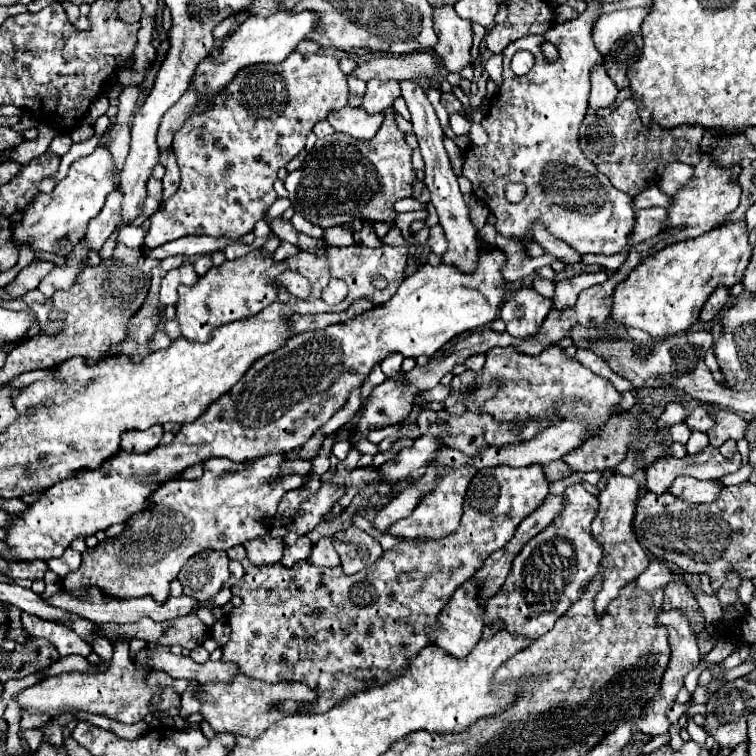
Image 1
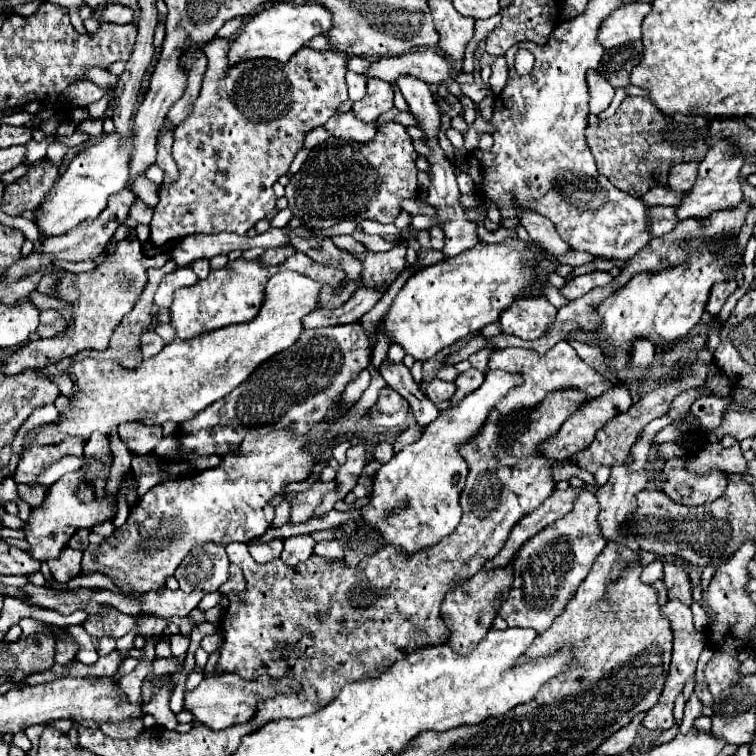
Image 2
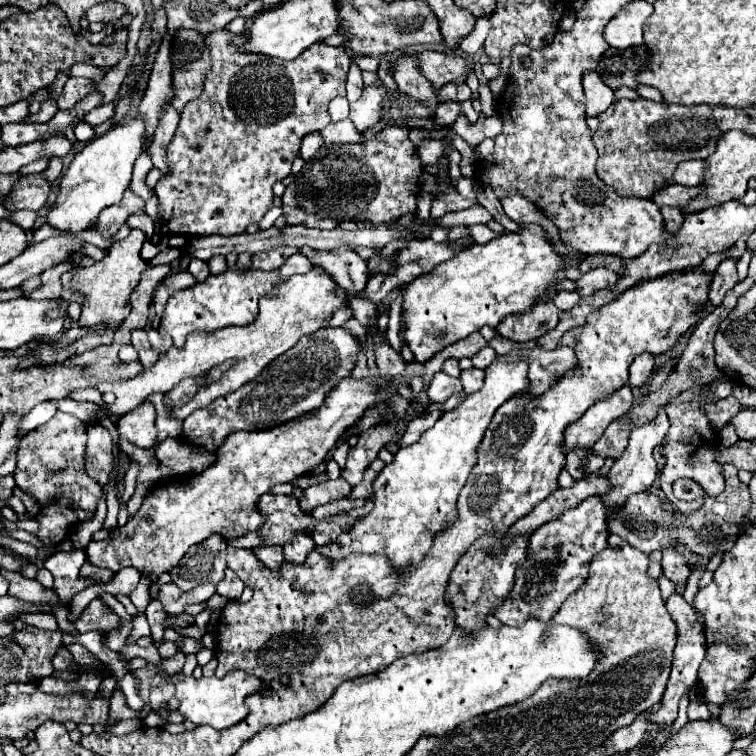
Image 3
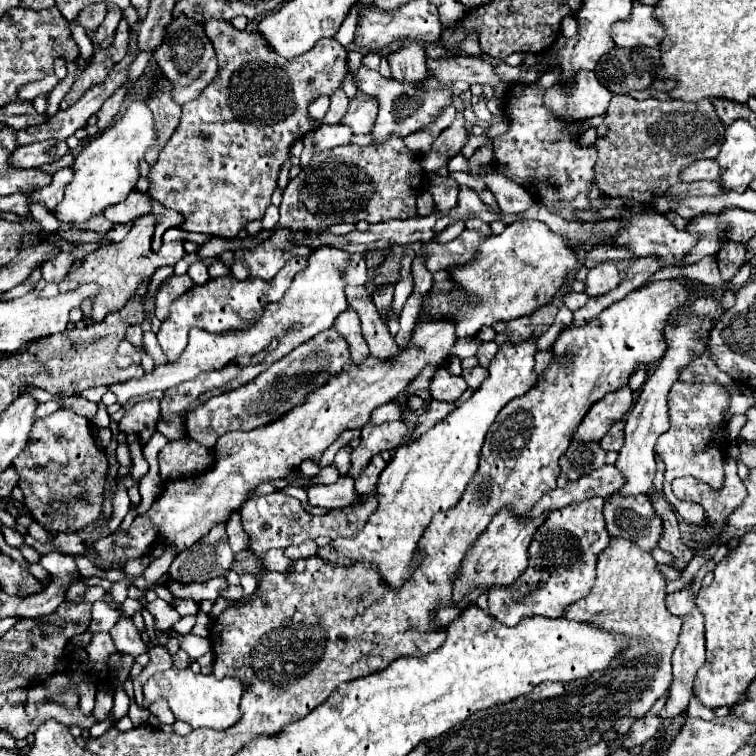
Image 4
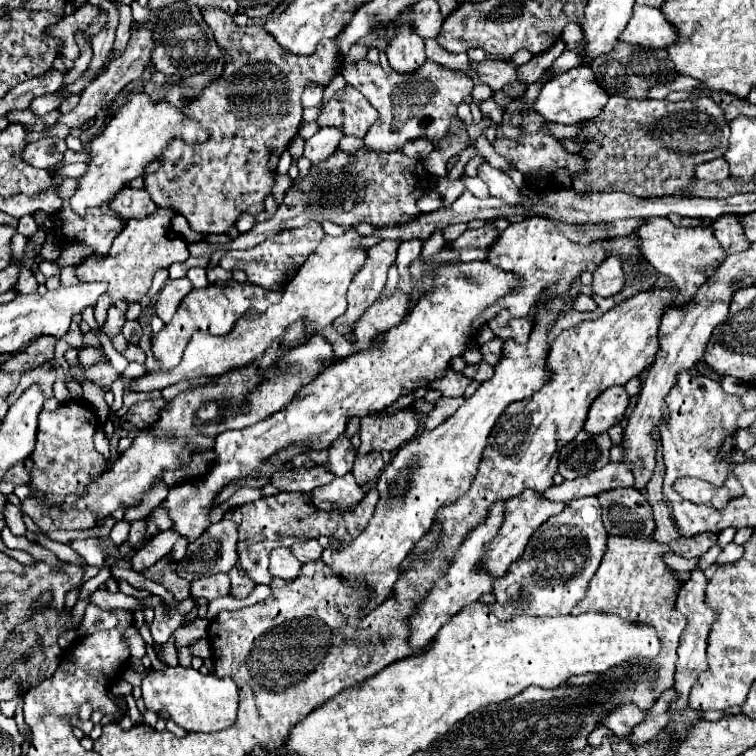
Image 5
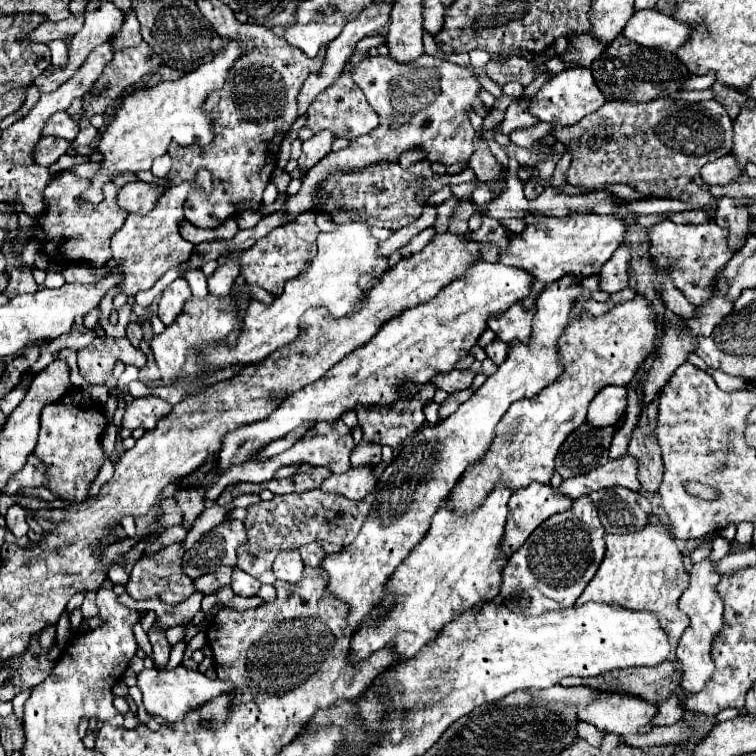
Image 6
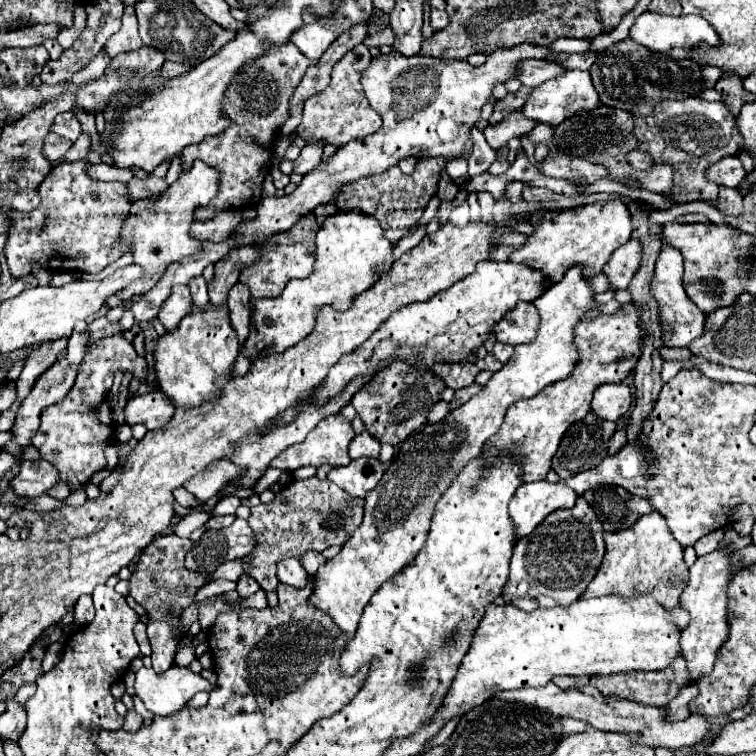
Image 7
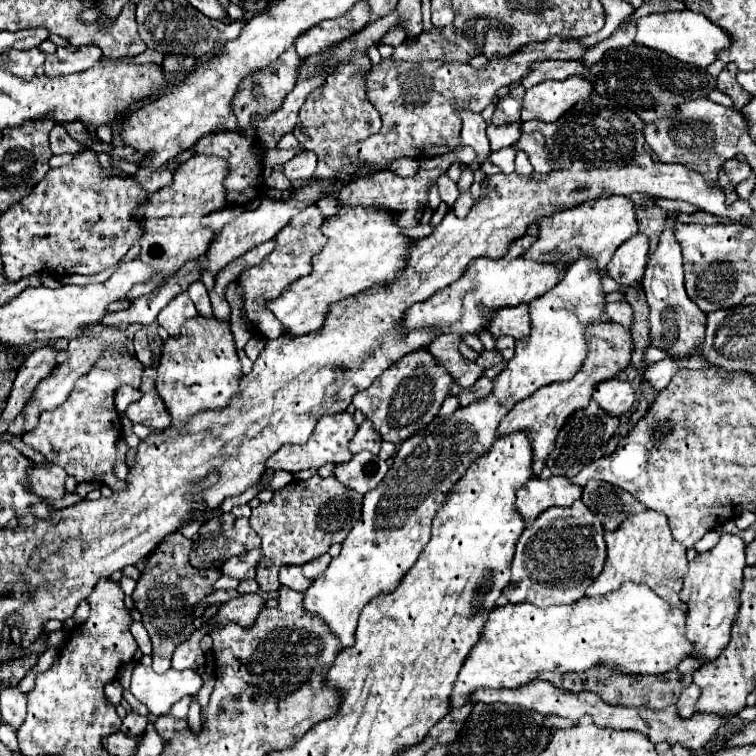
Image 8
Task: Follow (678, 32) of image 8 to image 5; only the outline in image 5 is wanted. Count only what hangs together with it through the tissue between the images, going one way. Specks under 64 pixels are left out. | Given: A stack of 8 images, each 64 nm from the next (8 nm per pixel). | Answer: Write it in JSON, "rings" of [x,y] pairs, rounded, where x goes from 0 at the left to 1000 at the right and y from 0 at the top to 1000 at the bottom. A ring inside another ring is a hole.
{"rings":[[[841,5],[831,34],[820,45],[820,53],[836,61],[878,63],[894,56],[894,40],[881,29],[870,11]]]}

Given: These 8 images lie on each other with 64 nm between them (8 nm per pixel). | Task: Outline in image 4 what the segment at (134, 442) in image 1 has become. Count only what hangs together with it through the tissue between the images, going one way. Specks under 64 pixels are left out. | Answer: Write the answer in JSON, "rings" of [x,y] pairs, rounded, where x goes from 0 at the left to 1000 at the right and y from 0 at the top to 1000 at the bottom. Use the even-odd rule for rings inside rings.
{"rings":[[[188,529],[167,542],[156,566],[164,574],[180,574],[185,587],[190,590],[190,587],[196,587],[198,577],[206,571],[209,550],[212,550],[212,532],[209,529]]]}

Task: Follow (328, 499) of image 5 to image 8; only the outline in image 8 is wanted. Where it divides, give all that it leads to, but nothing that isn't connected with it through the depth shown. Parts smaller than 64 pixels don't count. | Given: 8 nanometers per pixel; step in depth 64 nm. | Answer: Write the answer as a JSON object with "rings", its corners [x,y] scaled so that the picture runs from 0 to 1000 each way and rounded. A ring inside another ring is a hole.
{"rings":[[[476,598],[466,603],[463,611],[444,614],[442,619],[442,630],[447,632],[447,638],[452,638],[458,646],[474,653],[484,653],[495,648],[500,638],[511,630],[511,624],[513,624],[513,614],[487,598]]]}

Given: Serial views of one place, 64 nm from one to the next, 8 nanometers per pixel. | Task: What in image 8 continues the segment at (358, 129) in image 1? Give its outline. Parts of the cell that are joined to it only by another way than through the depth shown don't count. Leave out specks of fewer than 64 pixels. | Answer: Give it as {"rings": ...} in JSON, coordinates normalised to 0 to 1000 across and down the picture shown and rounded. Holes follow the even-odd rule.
{"rings":[[[402,198],[376,217],[376,233],[381,233],[384,238],[392,238],[392,235],[407,238],[418,225],[418,214],[421,214],[421,206],[410,198]]]}

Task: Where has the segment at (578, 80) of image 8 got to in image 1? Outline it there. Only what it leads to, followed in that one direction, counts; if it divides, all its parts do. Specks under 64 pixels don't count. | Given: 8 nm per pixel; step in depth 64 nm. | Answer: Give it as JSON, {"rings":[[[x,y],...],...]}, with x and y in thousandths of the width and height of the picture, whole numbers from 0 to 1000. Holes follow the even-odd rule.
{"rings":[[[791,85],[783,90],[780,108],[783,108],[783,122],[780,122],[780,140],[783,143],[802,143],[815,132],[820,119],[812,111],[812,106],[804,101],[799,85]]]}

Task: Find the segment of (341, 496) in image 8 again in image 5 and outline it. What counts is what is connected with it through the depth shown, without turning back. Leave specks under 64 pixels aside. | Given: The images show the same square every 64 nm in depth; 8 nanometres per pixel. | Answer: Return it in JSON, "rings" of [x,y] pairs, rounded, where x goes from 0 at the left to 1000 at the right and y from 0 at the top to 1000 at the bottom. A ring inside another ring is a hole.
{"rings":[[[489,646],[479,664],[474,664],[468,672],[447,672],[439,675],[418,675],[418,669],[410,667],[410,653],[394,653],[394,651],[370,651],[362,656],[344,659],[339,664],[323,667],[320,675],[320,693],[317,693],[317,717],[315,717],[315,735],[320,751],[328,757],[328,762],[339,772],[354,772],[360,767],[360,759],[354,757],[354,738],[357,730],[365,722],[384,725],[392,717],[405,717],[410,712],[434,709],[452,717],[466,717],[476,701],[487,693],[487,688],[495,680],[495,669],[500,664],[500,648]]]}

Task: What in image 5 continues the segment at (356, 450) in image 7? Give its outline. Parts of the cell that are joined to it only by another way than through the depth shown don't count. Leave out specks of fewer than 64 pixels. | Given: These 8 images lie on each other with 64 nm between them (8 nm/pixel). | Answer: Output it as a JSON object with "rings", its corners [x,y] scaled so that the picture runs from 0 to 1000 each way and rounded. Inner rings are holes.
{"rings":[[[492,598],[492,601],[471,606],[466,627],[468,627],[471,638],[481,646],[481,643],[492,640],[500,632],[500,627],[503,627],[505,619],[508,619],[508,608],[505,608],[503,598]]]}

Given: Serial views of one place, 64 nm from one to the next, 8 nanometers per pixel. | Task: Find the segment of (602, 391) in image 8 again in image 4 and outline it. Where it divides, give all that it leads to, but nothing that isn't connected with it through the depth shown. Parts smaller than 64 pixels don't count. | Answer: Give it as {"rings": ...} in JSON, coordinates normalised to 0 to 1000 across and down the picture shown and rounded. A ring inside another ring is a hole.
{"rings":[[[831,511],[815,516],[812,521],[802,521],[802,526],[796,526],[778,542],[767,563],[759,569],[757,582],[759,585],[794,582],[812,558],[817,558],[831,548],[833,540],[836,540],[836,516]]]}

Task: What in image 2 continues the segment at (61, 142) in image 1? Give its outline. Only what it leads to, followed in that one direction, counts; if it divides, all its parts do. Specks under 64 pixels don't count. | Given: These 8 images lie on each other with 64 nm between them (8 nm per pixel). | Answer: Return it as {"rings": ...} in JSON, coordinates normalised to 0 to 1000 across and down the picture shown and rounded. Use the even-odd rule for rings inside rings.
{"rings":[[[73,187],[63,193],[62,208],[69,212],[70,217],[74,217],[74,220],[81,220],[89,201],[89,194]]]}

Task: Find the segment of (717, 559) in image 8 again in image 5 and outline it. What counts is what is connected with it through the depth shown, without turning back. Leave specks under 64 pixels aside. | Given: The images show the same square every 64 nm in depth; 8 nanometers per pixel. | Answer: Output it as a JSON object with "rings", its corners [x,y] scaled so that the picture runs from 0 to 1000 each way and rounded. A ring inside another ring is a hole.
{"rings":[[[926,751],[915,754],[915,762],[910,765],[910,770],[905,770],[905,775],[897,780],[894,786],[894,807],[902,810],[910,820],[910,828],[905,831],[902,841],[899,841],[899,854],[897,854],[897,873],[894,873],[894,894],[892,894],[892,913],[897,918],[897,923],[886,931],[886,939],[889,942],[897,942],[897,939],[905,939],[910,937],[910,918],[915,913],[915,907],[921,905],[921,897],[926,889],[937,886],[937,876],[934,876],[934,857],[937,857],[937,833],[939,833],[939,825],[947,820],[944,810],[939,802],[934,802],[931,796],[931,780],[934,780],[934,762]]]}

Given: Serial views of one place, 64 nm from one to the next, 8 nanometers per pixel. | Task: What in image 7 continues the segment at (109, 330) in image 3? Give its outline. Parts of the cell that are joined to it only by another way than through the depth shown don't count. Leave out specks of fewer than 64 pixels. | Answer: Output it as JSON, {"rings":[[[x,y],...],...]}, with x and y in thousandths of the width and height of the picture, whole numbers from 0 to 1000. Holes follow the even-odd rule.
{"rings":[[[257,214],[254,222],[249,228],[241,228],[238,235],[228,246],[222,246],[222,251],[212,257],[206,265],[175,270],[175,278],[164,294],[164,304],[175,307],[175,323],[172,323],[172,331],[177,336],[175,349],[183,349],[188,354],[188,362],[172,378],[146,392],[140,397],[143,407],[159,405],[159,399],[167,402],[180,389],[193,389],[196,384],[201,384],[201,378],[206,378],[206,373],[214,368],[214,362],[225,349],[241,344],[243,339],[259,336],[267,328],[267,323],[262,317],[254,317],[246,307],[249,299],[257,294],[254,288],[257,275],[272,272],[280,262],[286,262],[286,257],[288,257],[286,225],[280,225],[280,220],[270,220],[270,214]]]}

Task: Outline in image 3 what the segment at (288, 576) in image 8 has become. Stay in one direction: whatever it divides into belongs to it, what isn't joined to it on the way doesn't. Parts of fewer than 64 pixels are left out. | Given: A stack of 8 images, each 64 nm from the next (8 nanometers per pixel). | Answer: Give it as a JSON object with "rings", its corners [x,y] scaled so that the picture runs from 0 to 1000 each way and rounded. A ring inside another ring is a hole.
{"rings":[[[344,722],[344,725],[336,725],[333,730],[354,751],[365,751],[365,749],[370,749],[376,743],[373,722]]]}

